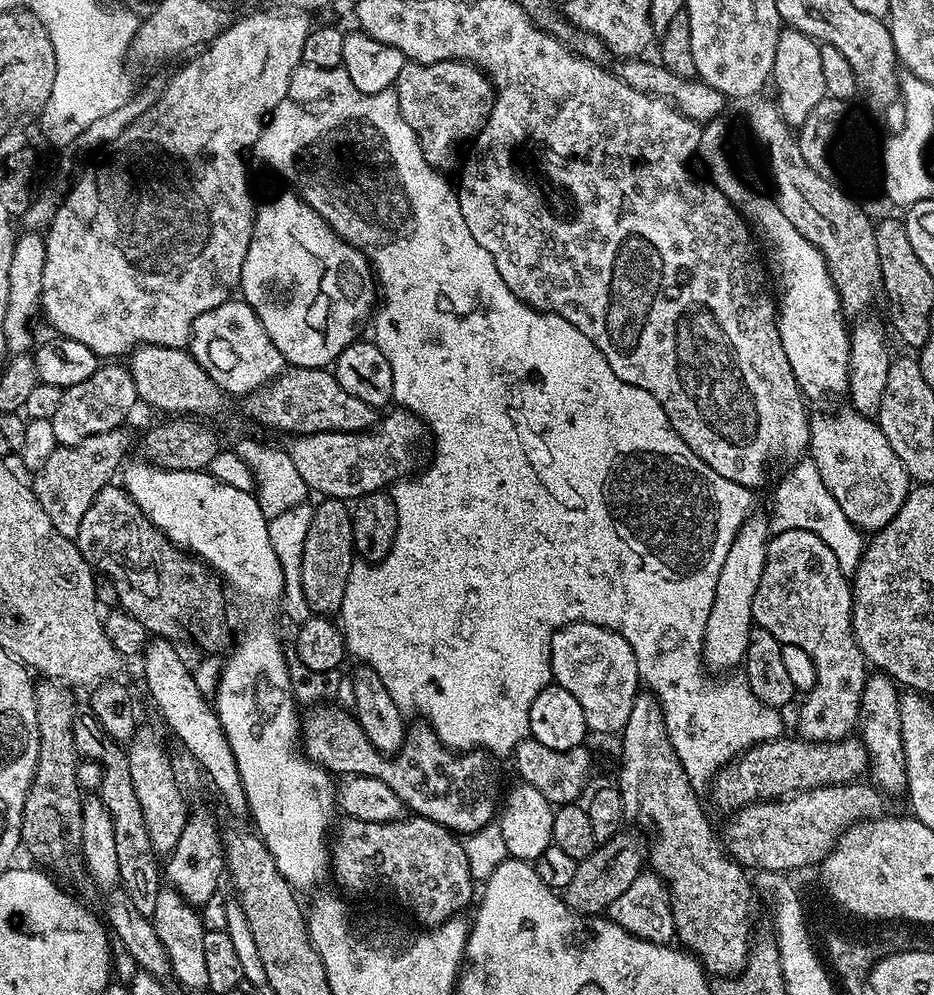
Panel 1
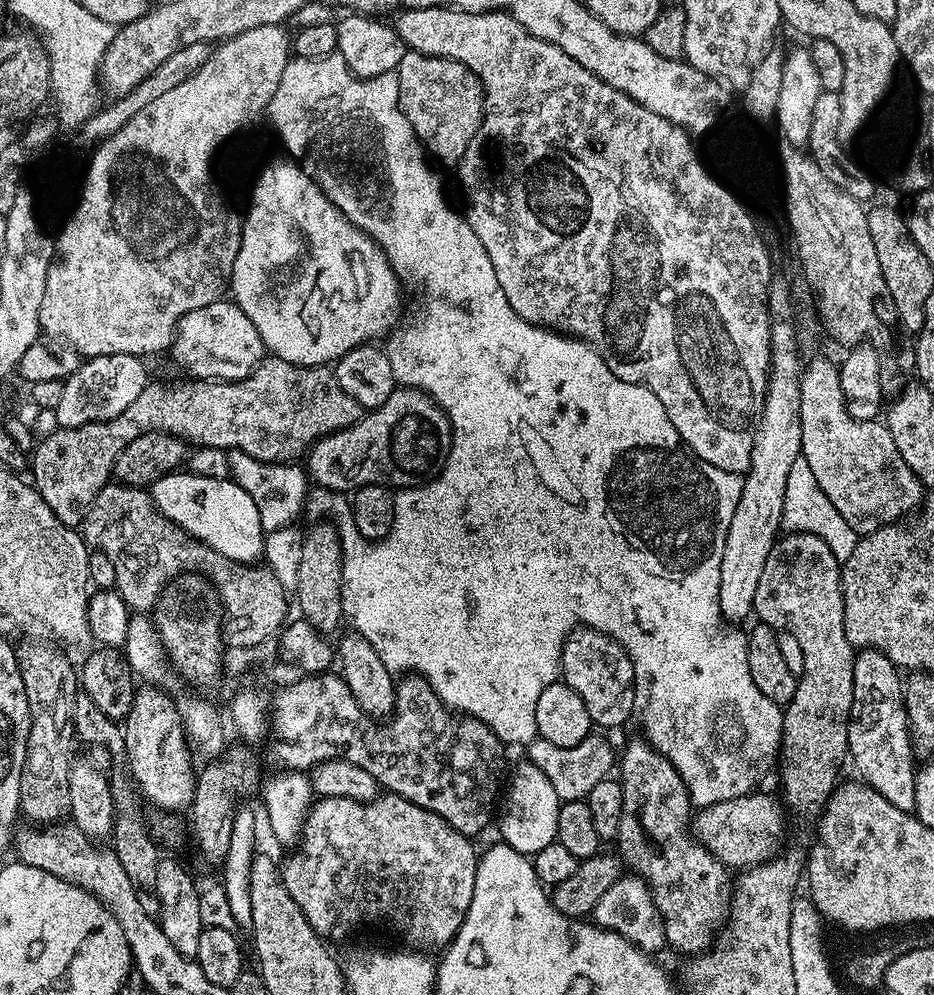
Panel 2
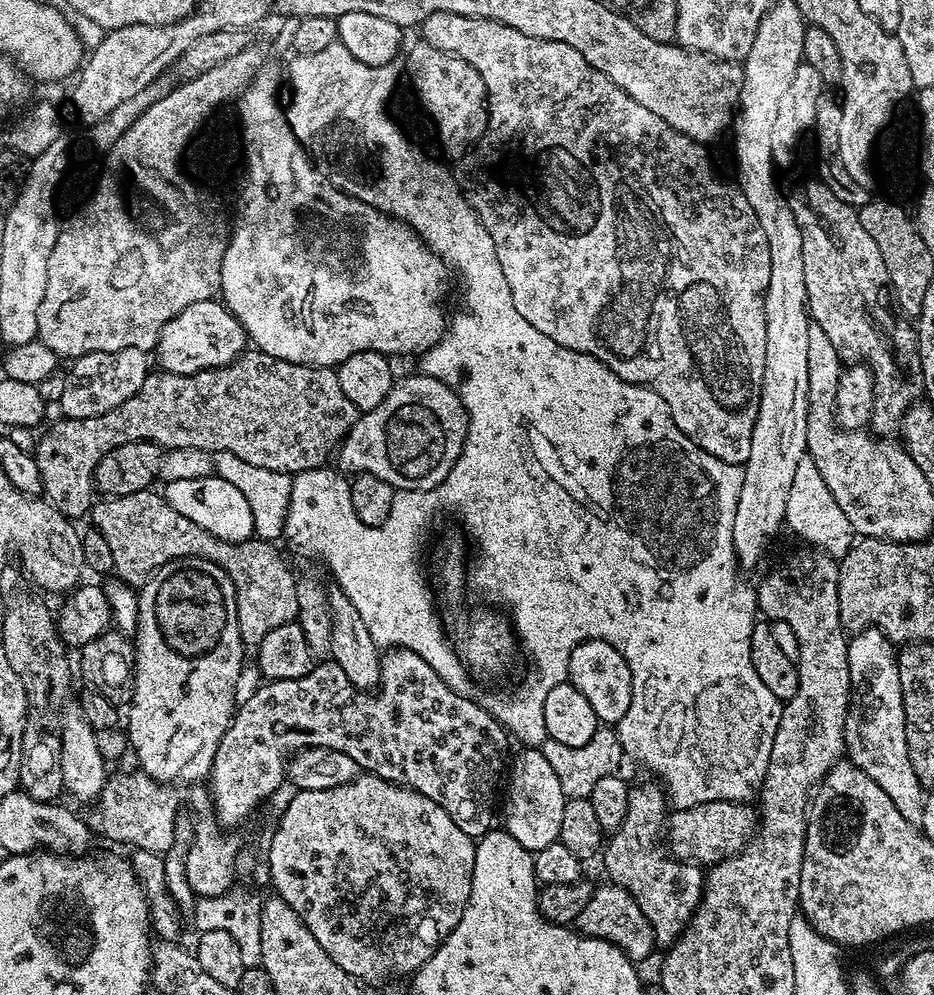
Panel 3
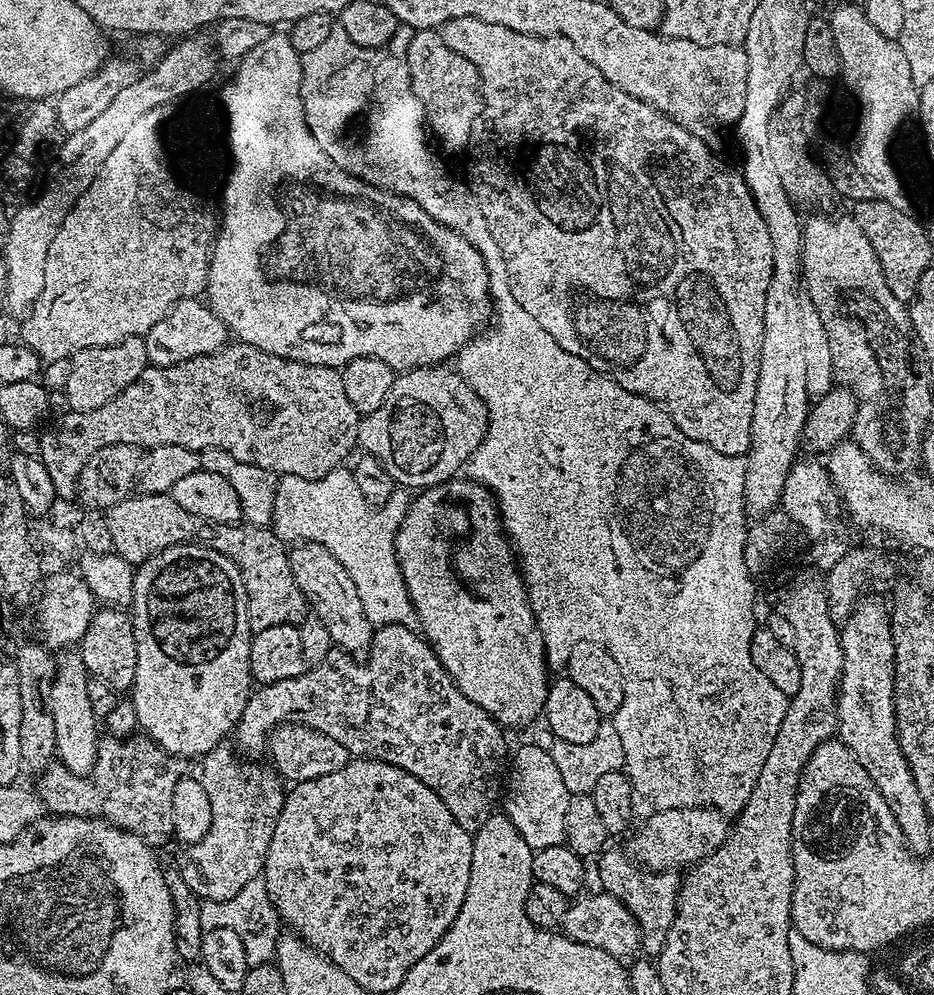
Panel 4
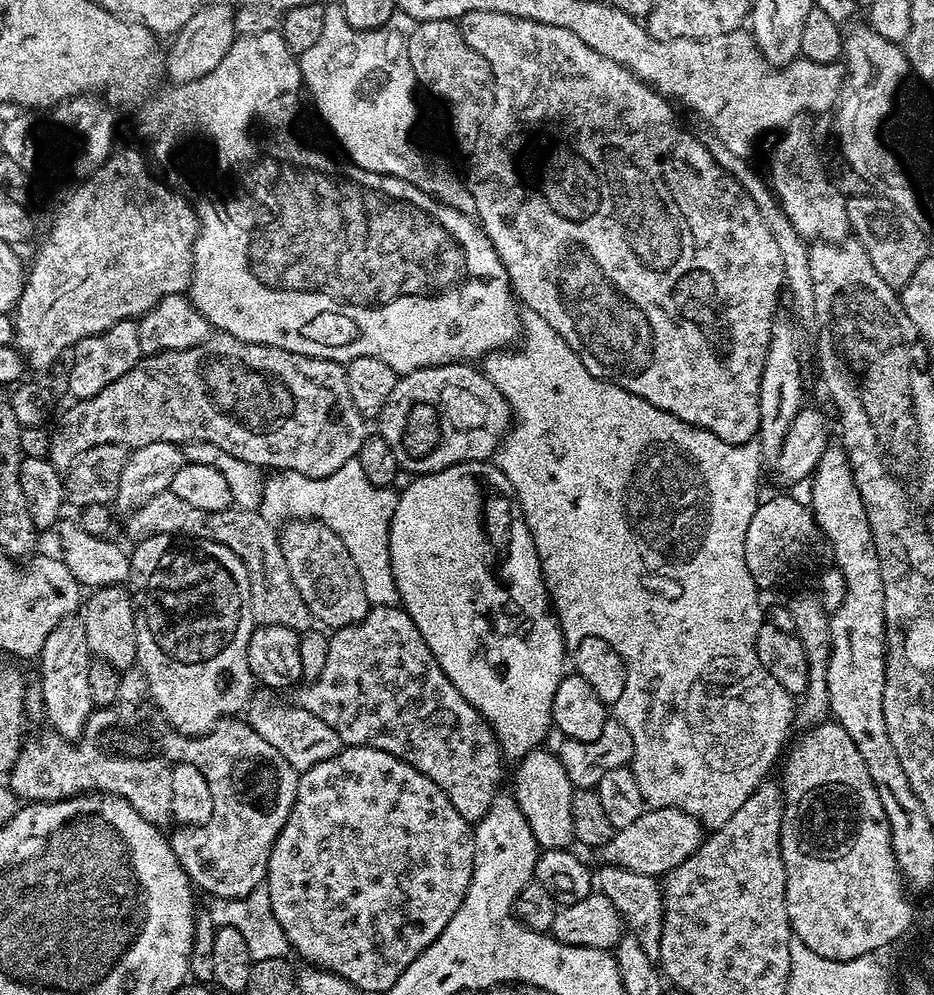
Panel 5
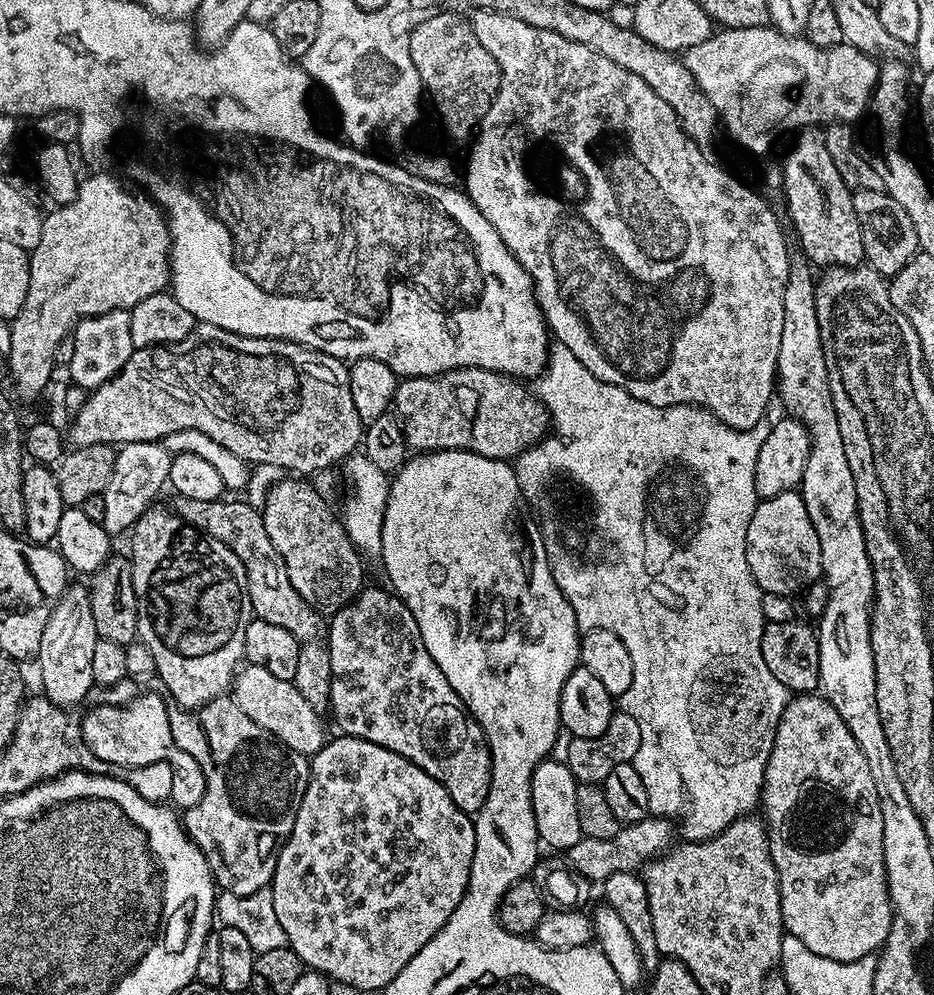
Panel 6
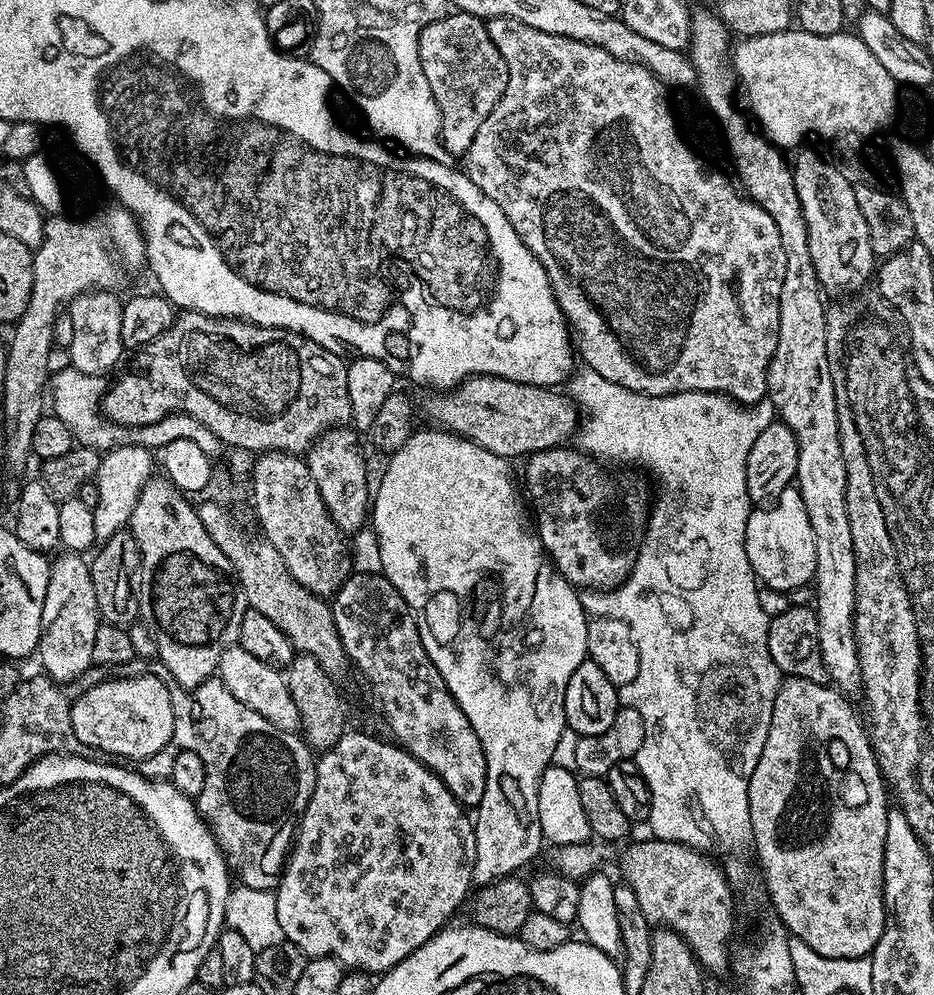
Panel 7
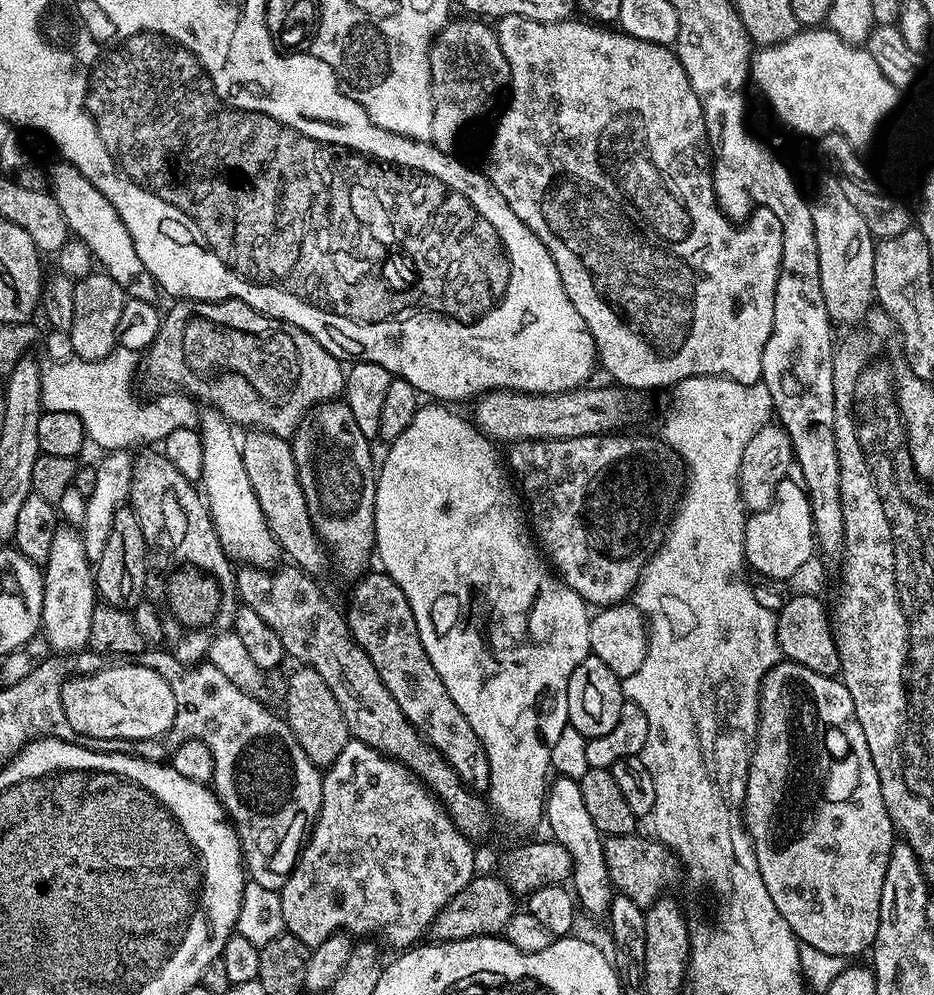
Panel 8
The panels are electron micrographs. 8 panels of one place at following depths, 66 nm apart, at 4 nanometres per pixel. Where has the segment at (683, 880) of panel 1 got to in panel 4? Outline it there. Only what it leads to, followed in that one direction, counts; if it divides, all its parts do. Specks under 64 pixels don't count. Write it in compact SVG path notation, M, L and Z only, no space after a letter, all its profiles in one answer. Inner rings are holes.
M615 846L600 853L595 861L596 872L600 875L599 887L618 898L618 902L622 902L622 906L626 906L626 910L634 914L640 927L640 947L643 955L656 958L660 955L662 946L666 946L666 934L670 934L670 926L674 926L682 880L676 872L654 872L637 863L629 853L628 856L619 852Z

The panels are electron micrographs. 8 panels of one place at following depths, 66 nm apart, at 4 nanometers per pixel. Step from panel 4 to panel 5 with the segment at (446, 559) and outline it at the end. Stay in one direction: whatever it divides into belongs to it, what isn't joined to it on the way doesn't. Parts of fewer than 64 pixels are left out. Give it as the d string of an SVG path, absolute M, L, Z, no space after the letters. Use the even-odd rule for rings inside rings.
M471 460L443 468L437 472L427 472L425 476L416 476L404 489L399 489L396 497L394 518L388 531L388 561L392 567L392 577L396 583L396 595L404 611L414 618L414 626L422 634L426 646L434 654L438 666L454 682L458 694L478 710L478 714L492 728L496 741L500 743L501 753L512 762L520 761L528 752L541 747L548 736L548 728L553 727L552 703L558 686L566 675L566 645L564 635L560 633L560 622L553 615L554 609L548 599L548 587L544 584L544 575L540 570L540 559L536 553L532 531L526 526L520 504L516 501L516 493L512 491L510 482L495 463L482 460Z

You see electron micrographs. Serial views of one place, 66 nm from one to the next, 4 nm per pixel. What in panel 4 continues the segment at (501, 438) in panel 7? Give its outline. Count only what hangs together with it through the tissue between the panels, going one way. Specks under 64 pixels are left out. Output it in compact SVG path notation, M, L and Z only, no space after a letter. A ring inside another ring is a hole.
M433 366L430 368L412 368L409 372L399 373L394 382L394 386L390 386L390 394L386 394L386 402L382 402L382 406L378 406L378 410L367 413L361 419L356 442L367 455L373 456L375 460L382 462L382 466L386 466L386 474L390 474L390 478L394 478L397 485L403 486L408 490L413 490L412 488L423 490L432 488L436 484L446 484L449 480L453 479L459 473L456 471L459 468L461 471L467 465L468 459L476 453L478 446L484 441L484 435L487 432L488 408L482 402L482 398L478 398L478 394L460 377L459 372L448 366Z

